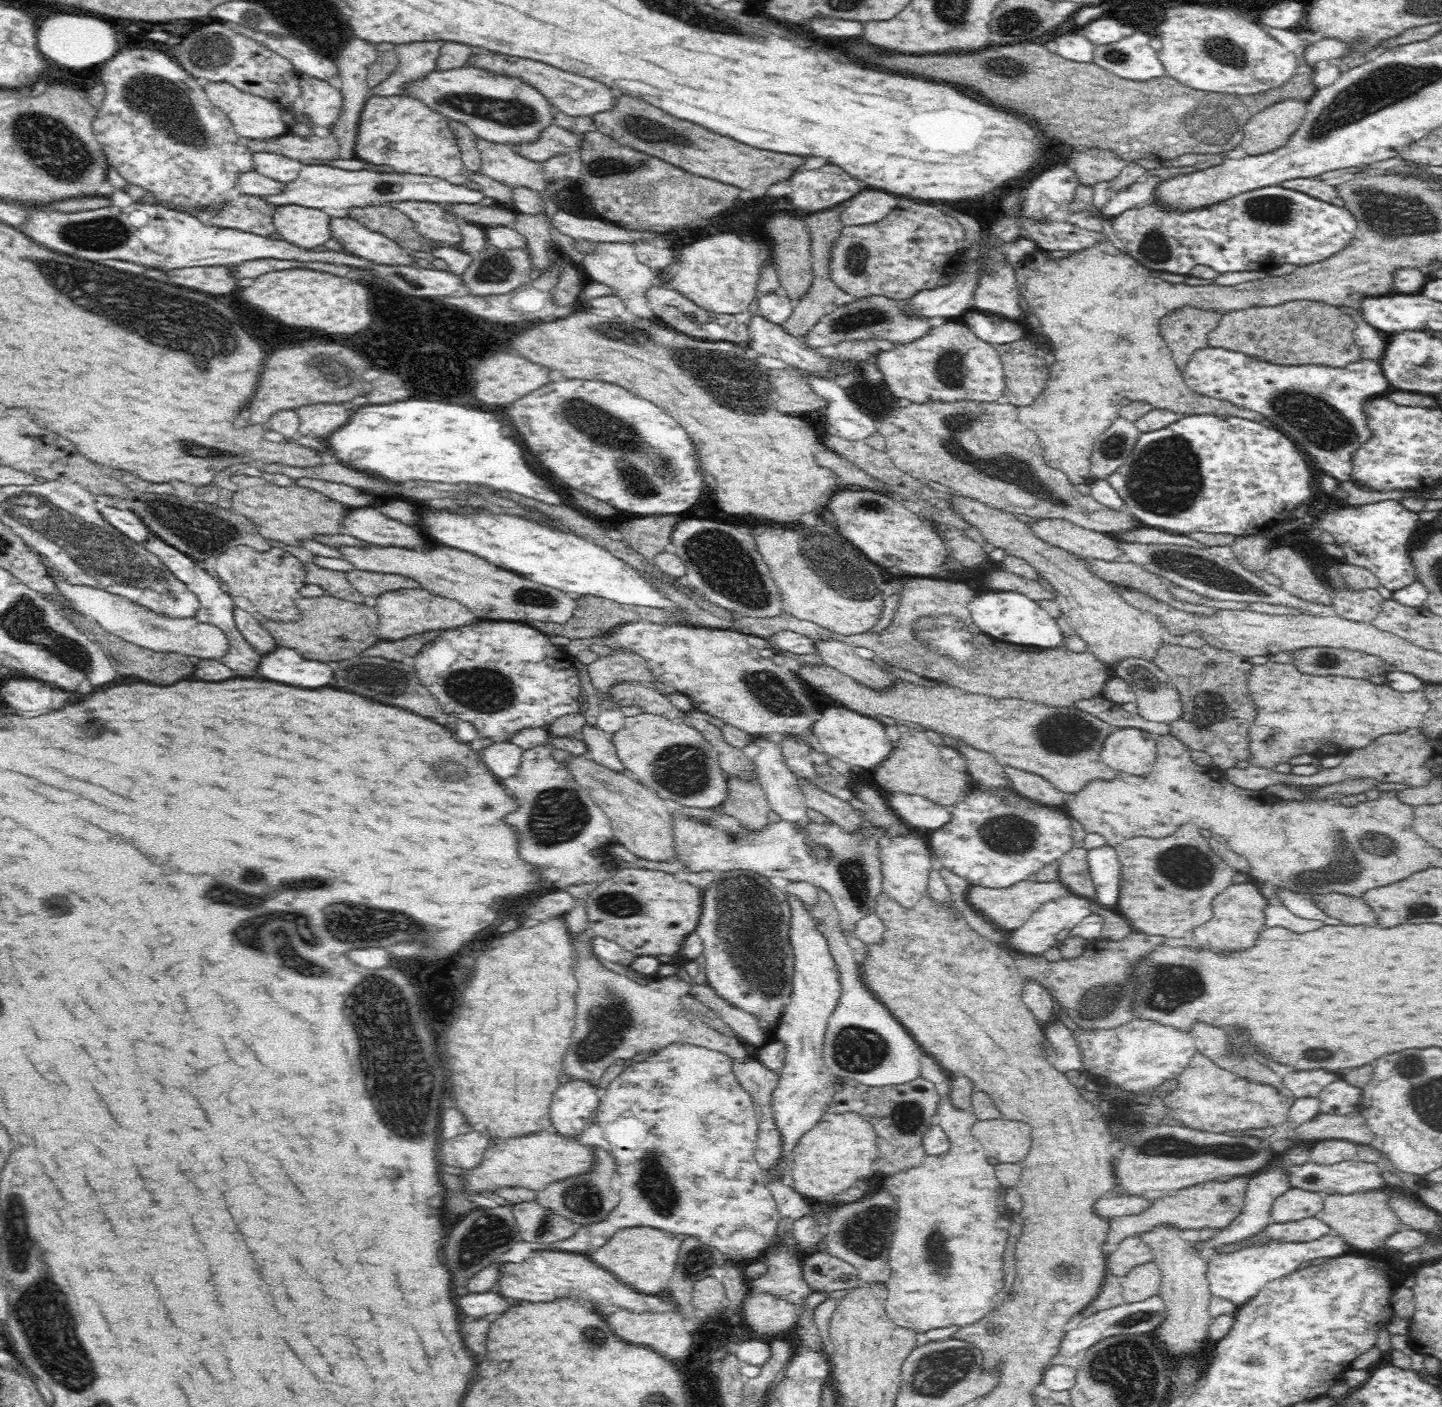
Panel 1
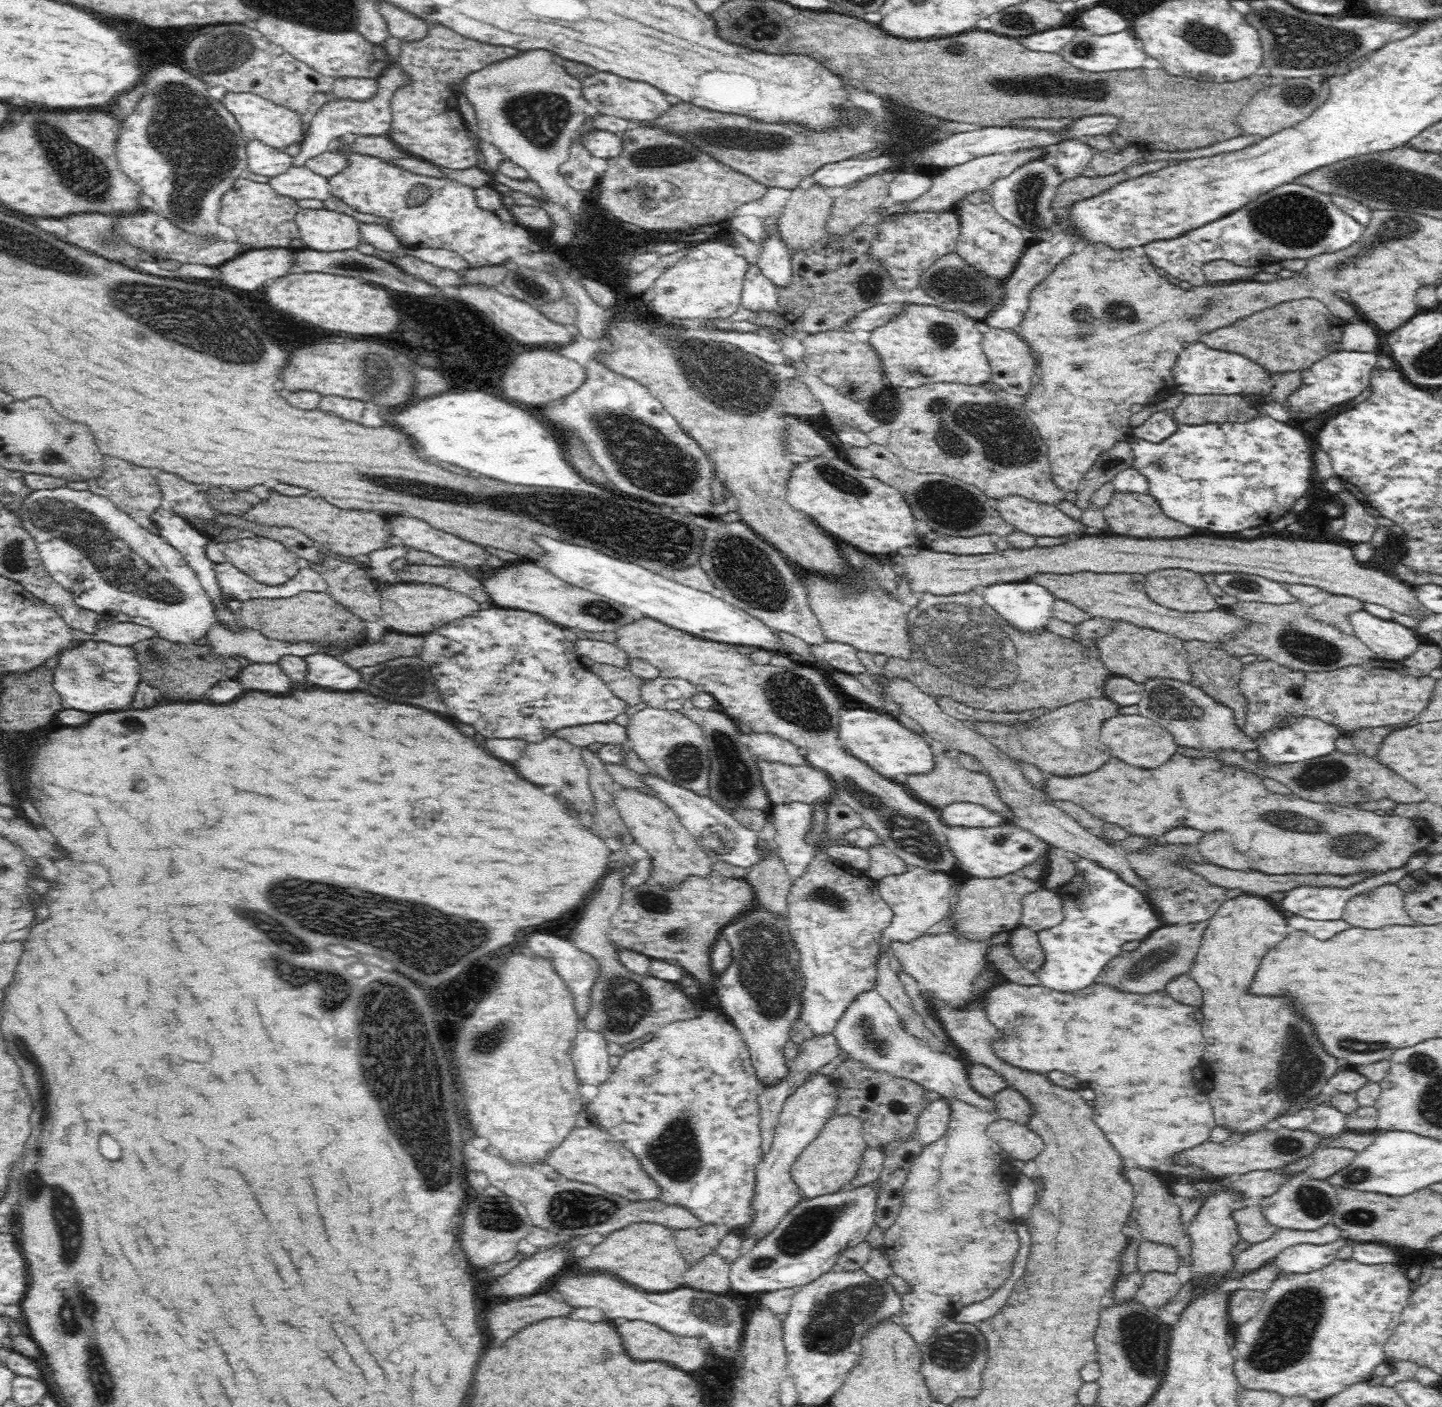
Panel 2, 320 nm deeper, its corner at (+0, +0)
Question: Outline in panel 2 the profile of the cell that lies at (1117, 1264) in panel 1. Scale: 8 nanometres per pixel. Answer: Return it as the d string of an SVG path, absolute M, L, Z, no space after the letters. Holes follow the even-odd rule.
M1142 1239L1135 1248L1135 1265L1142 1273L1162 1271L1174 1274L1179 1267L1179 1258L1173 1248Z

